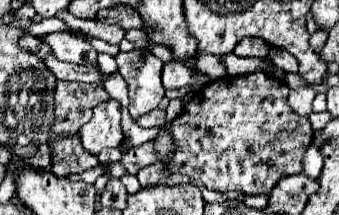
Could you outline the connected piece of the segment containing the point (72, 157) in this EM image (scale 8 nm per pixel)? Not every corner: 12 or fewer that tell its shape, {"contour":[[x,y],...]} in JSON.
{"contour":[[79,135],[53,145],[57,175],[83,173],[99,165],[81,149]]}

